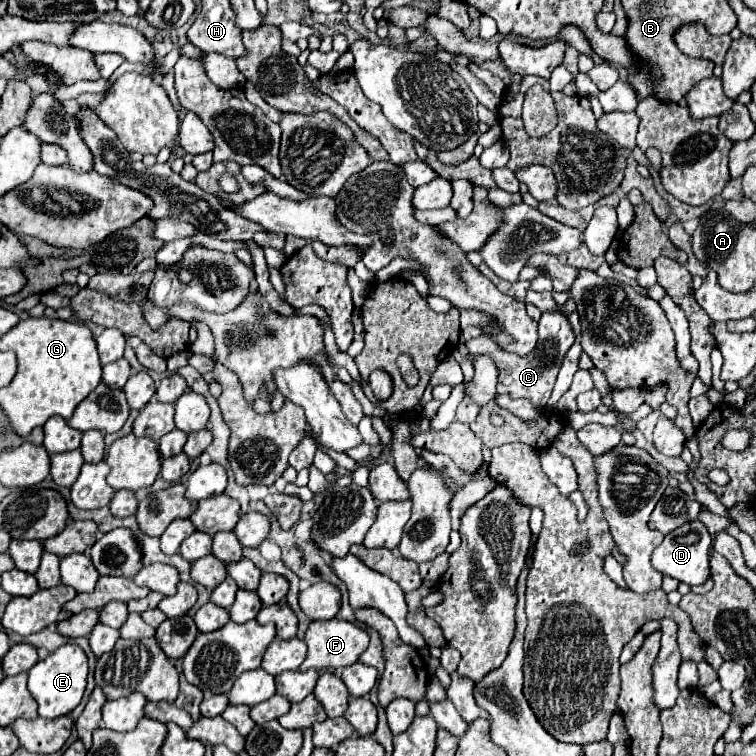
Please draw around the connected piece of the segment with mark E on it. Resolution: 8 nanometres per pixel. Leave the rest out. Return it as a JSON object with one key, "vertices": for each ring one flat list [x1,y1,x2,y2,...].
{"vertices":[[63,644,45,660,39,660,29,670,29,692,39,704,39,716,55,718,69,714,83,698,87,686,87,656,77,644]]}

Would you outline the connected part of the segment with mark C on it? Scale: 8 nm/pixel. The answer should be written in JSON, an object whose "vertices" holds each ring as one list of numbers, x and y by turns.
{"vertices":[[543,312,539,320,539,340,535,350,529,356,517,356,501,350,499,346,491,346,485,350,487,356,493,358,499,370,497,381,497,394,509,394,511,398,529,398,535,406,545,406,553,384,557,380,557,372,561,368,563,356,573,346,575,334,567,322,567,318,559,312]]}

